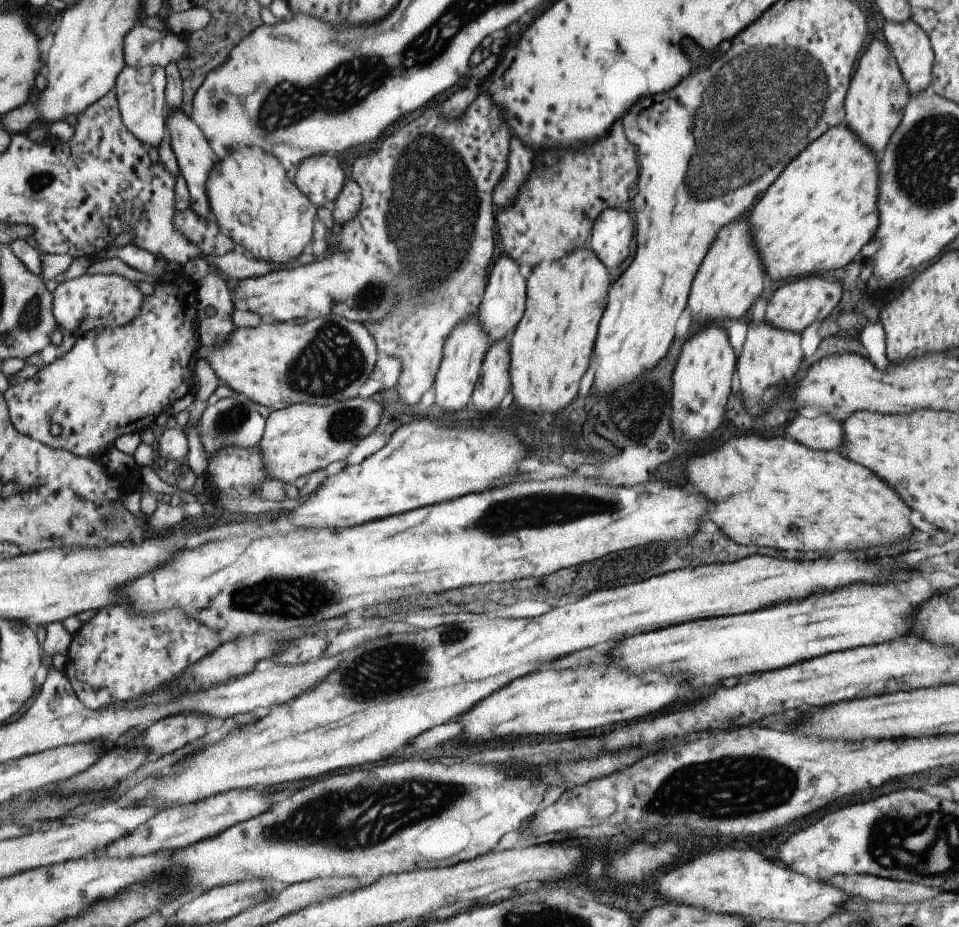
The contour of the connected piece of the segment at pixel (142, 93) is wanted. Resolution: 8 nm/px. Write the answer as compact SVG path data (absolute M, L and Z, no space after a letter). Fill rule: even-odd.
M153 65L151 69L150 80L146 84L141 84L139 78L137 78L139 76L139 70L126 66L124 71L121 72L114 89L118 94L124 123L153 152L163 140L167 140L168 138L168 124L166 121L168 117L168 102L166 99L168 78L166 75L166 67Z

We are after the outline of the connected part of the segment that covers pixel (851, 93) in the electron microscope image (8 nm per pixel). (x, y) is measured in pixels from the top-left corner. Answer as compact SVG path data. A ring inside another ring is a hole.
M868 38L857 60L855 72L850 76L844 96L843 124L847 125L858 139L879 156L894 128L899 124L902 110L910 97L908 86L902 79L898 64L884 42Z

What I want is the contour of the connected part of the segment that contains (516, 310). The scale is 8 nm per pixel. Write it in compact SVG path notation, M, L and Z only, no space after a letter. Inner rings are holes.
M506 254L497 256L497 259L489 266L484 292L477 308L477 318L480 327L488 336L488 346L491 341L504 337L507 331L513 332L525 308L525 293L526 280L519 273L517 261Z

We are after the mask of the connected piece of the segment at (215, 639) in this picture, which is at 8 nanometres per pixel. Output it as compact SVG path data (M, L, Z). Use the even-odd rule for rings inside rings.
M127 604L111 605L96 612L73 634L63 674L72 682L79 700L92 711L97 711L111 703L136 699L145 693L154 693L163 685L170 685L187 667L223 644L217 633L179 609L142 617L140 613L133 613Z

